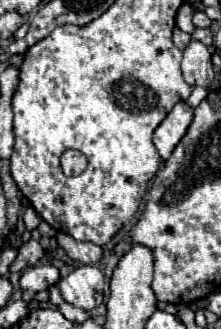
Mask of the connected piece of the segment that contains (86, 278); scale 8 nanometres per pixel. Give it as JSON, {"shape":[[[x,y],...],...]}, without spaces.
{"shape":[[[78,266],[58,282],[62,298],[78,308],[92,310],[104,302],[104,274],[96,266]]]}

